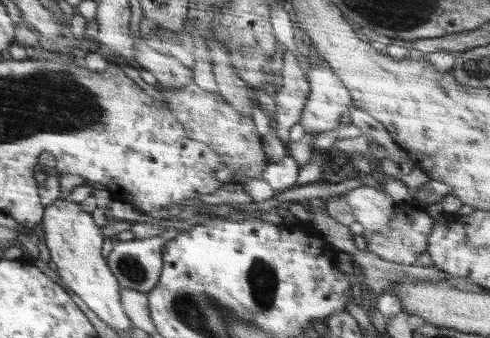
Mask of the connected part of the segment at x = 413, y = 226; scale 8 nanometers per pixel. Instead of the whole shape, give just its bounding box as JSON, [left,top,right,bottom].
[361,211,433,265]

